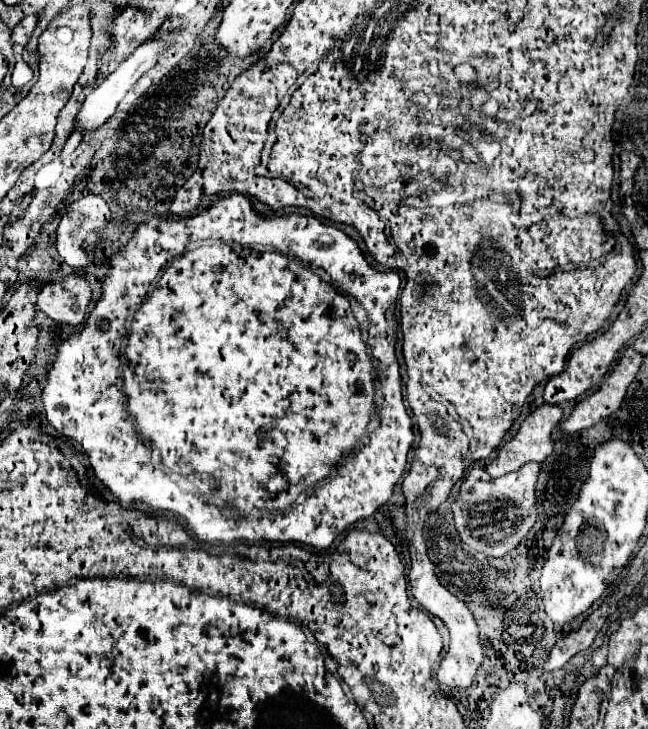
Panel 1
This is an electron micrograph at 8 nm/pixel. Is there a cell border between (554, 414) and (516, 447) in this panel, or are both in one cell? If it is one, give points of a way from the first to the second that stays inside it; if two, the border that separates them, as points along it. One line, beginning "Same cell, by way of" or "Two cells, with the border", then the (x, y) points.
Same cell, by way of (546, 426)

